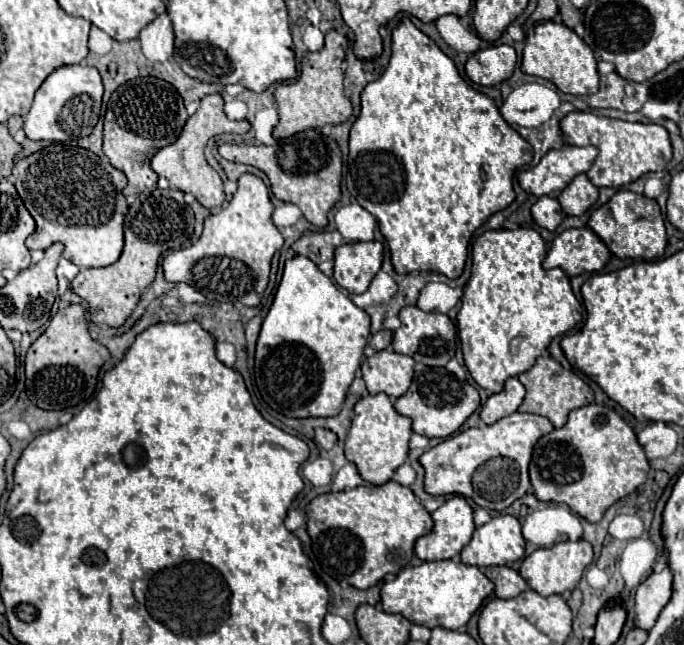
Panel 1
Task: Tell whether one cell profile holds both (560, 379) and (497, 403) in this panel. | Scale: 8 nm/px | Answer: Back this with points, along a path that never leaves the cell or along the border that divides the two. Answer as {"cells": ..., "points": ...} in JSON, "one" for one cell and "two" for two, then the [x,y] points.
{"cells":"two","points":[[518,377],[518,380],[522,383],[522,386],[524,386],[524,388],[526,389],[524,401],[522,402],[522,404],[520,404],[518,411]]}

